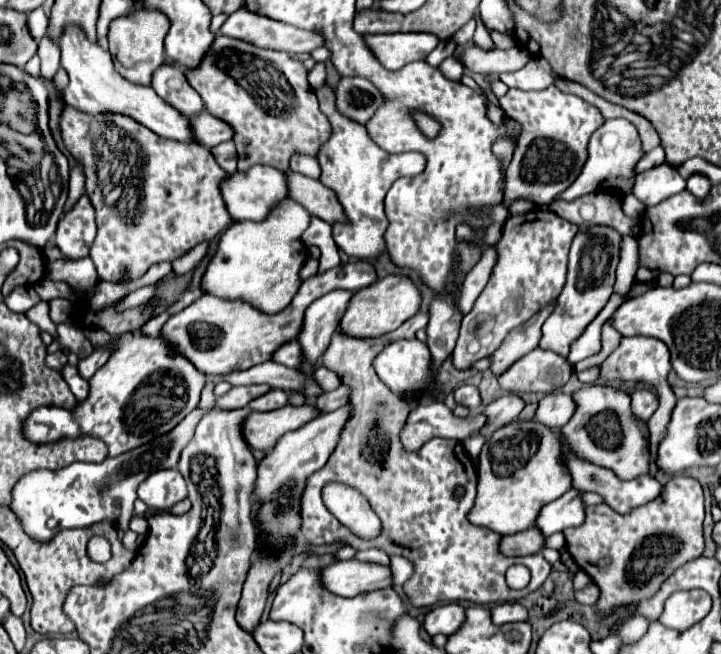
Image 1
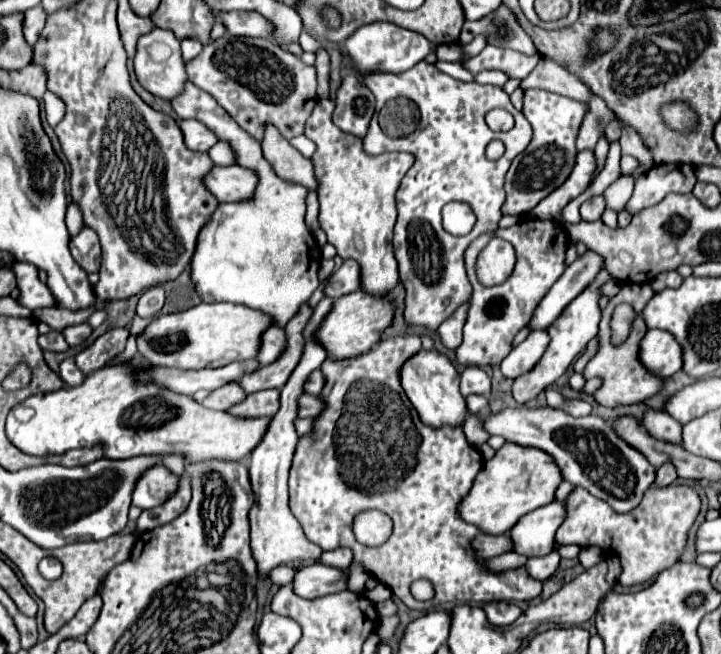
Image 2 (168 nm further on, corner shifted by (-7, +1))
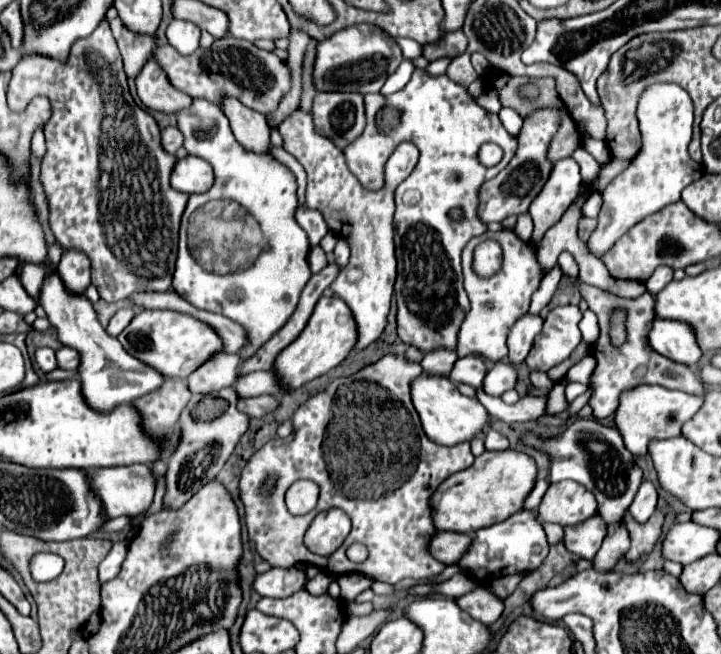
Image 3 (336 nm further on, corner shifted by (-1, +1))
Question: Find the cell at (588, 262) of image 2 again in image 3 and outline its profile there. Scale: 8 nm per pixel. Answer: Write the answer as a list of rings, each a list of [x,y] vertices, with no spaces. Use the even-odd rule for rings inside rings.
[[[658,83],[646,89],[638,103],[638,123],[642,133],[642,149],[638,157],[632,159],[630,167],[604,189],[604,205],[598,215],[598,227],[586,243],[588,251],[598,259],[608,253],[614,241],[618,241],[632,225],[650,213],[676,203],[684,187],[704,175],[702,165],[692,161],[688,155],[688,143],[694,127],[694,105],[690,95],[680,85]]]

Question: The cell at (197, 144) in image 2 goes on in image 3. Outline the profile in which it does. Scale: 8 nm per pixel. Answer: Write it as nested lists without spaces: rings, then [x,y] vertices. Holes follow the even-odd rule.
[[[166,127],[162,129],[162,147],[168,151],[168,153],[176,153],[180,147],[184,147],[184,135],[178,127]]]

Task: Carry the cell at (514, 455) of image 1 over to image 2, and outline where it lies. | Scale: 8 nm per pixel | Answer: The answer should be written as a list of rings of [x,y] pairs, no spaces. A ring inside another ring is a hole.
[[[504,443],[504,447],[498,449],[496,455],[490,461],[486,461],[480,473],[476,475],[468,497],[464,497],[458,509],[460,519],[476,525],[482,533],[504,535],[522,515],[546,503],[552,503],[554,491],[560,481],[560,469],[548,453],[516,443]]]

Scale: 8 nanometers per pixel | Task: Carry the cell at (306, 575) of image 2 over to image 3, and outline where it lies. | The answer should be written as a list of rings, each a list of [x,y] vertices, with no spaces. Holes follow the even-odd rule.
[[[290,567],[290,569],[270,569],[268,573],[262,573],[254,581],[254,591],[258,591],[262,597],[290,597],[296,591],[306,589],[308,575],[302,569]]]

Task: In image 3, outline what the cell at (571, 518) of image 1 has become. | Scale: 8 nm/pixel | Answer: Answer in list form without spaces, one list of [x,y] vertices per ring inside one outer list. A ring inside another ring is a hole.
[[[526,509],[514,517],[508,517],[498,525],[492,525],[490,529],[478,529],[478,533],[474,533],[470,551],[466,553],[466,557],[462,557],[462,561],[458,561],[458,565],[464,569],[468,577],[484,581],[488,579],[488,575],[502,577],[526,569],[538,569],[546,559],[548,549],[550,545],[546,541],[544,527],[538,521],[538,513]]]

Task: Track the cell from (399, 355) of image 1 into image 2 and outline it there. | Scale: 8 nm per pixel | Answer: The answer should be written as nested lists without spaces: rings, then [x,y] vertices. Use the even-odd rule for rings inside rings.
[[[420,351],[414,357],[410,357],[402,371],[400,371],[400,381],[402,387],[408,395],[408,399],[412,401],[414,409],[418,411],[420,419],[430,425],[430,427],[462,427],[466,415],[468,415],[468,407],[466,407],[466,399],[460,393],[460,379],[458,379],[458,371],[454,369],[454,365],[448,361],[448,357],[444,357],[438,351]]]

